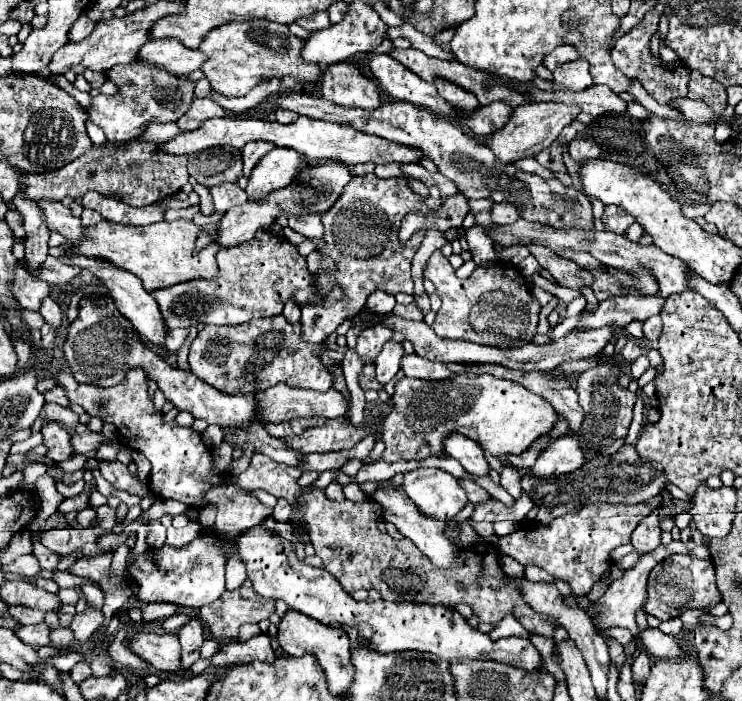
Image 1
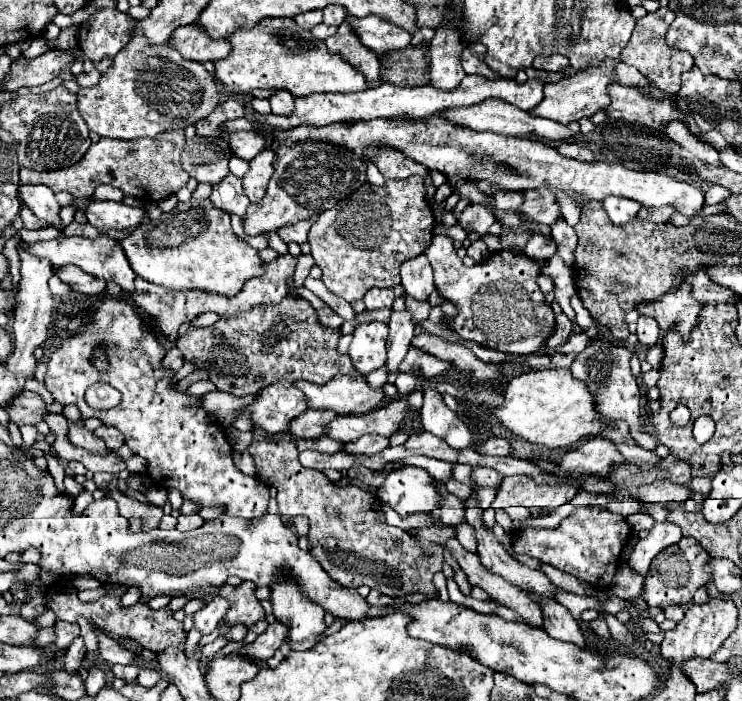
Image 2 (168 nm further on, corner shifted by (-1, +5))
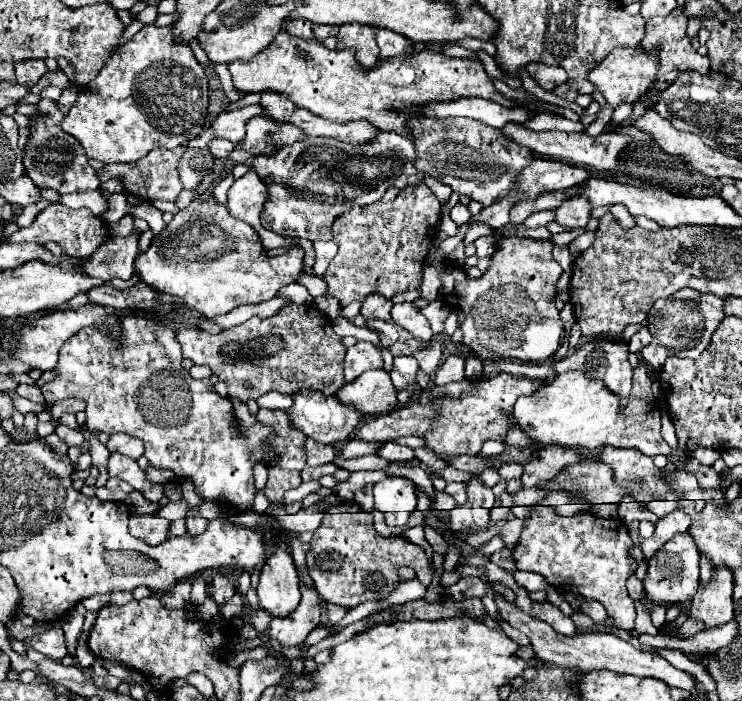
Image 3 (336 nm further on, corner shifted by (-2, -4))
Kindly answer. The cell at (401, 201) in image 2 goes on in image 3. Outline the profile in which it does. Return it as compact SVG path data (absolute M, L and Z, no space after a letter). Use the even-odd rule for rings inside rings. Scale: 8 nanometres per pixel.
M426 184L400 190L394 202L380 200L362 208L354 206L350 212L338 216L332 226L334 242L338 244L338 254L324 272L324 280L328 282L328 296L338 298L342 306L346 306L354 300L362 302L372 292L382 292L383 296L391 299L396 292L416 290L422 280L422 260L426 258L426 252L430 250L430 244L436 238L440 218L440 202Z

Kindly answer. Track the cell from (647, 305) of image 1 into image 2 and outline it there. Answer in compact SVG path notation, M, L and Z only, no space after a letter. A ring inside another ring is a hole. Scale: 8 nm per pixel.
M679 283L677 287L661 295L661 299L655 299L653 303L639 303L635 309L641 315L651 315L653 319L657 319L661 333L665 333L667 327L675 327L685 337L697 323L701 303L693 299L687 283Z

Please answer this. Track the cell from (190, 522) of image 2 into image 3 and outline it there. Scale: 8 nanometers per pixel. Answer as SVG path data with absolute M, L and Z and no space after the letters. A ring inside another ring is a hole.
M188 516L186 522L188 522L188 534L192 534L192 536L202 534L206 530L206 524L208 524L208 520L200 518L200 516Z

